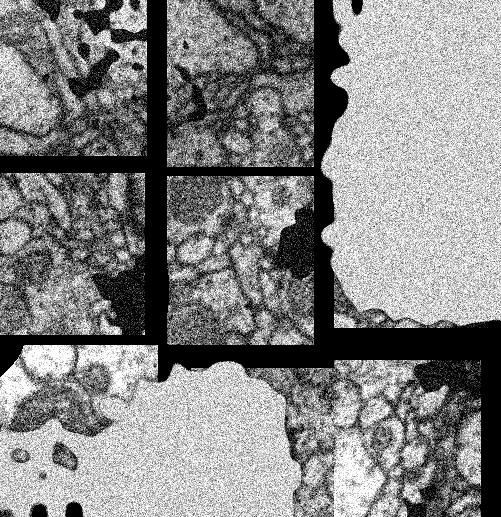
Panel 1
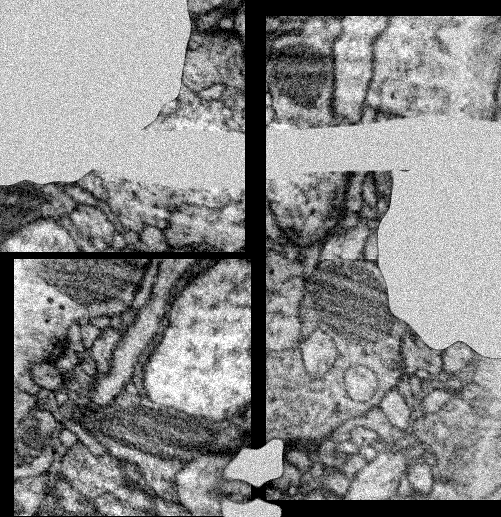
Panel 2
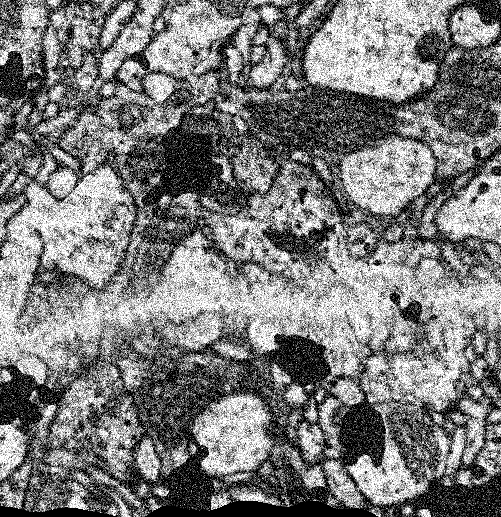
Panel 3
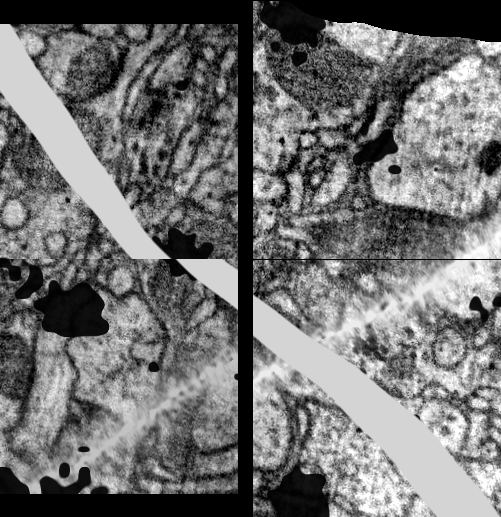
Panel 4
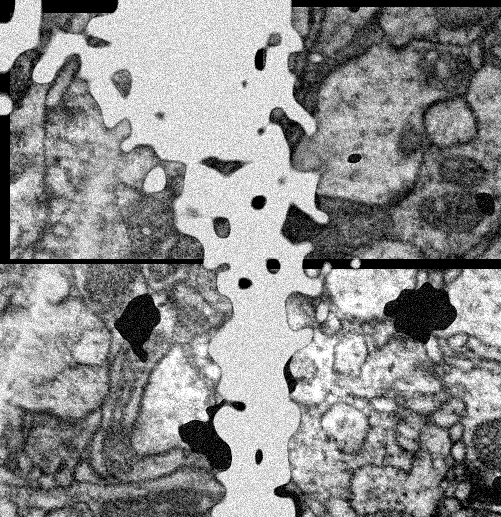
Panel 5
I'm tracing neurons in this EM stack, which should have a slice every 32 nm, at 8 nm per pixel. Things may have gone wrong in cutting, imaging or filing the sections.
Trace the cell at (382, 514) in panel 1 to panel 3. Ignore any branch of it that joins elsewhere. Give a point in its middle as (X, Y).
(341, 486)

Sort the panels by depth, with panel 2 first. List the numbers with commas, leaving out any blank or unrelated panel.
2, 5, 4, 3, 1

